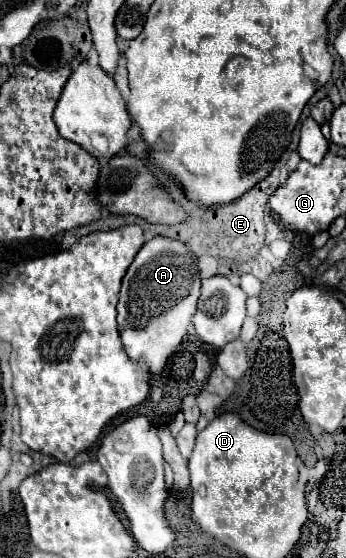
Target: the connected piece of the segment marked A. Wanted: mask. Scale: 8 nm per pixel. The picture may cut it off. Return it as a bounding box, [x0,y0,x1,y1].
[117,237,201,373]

